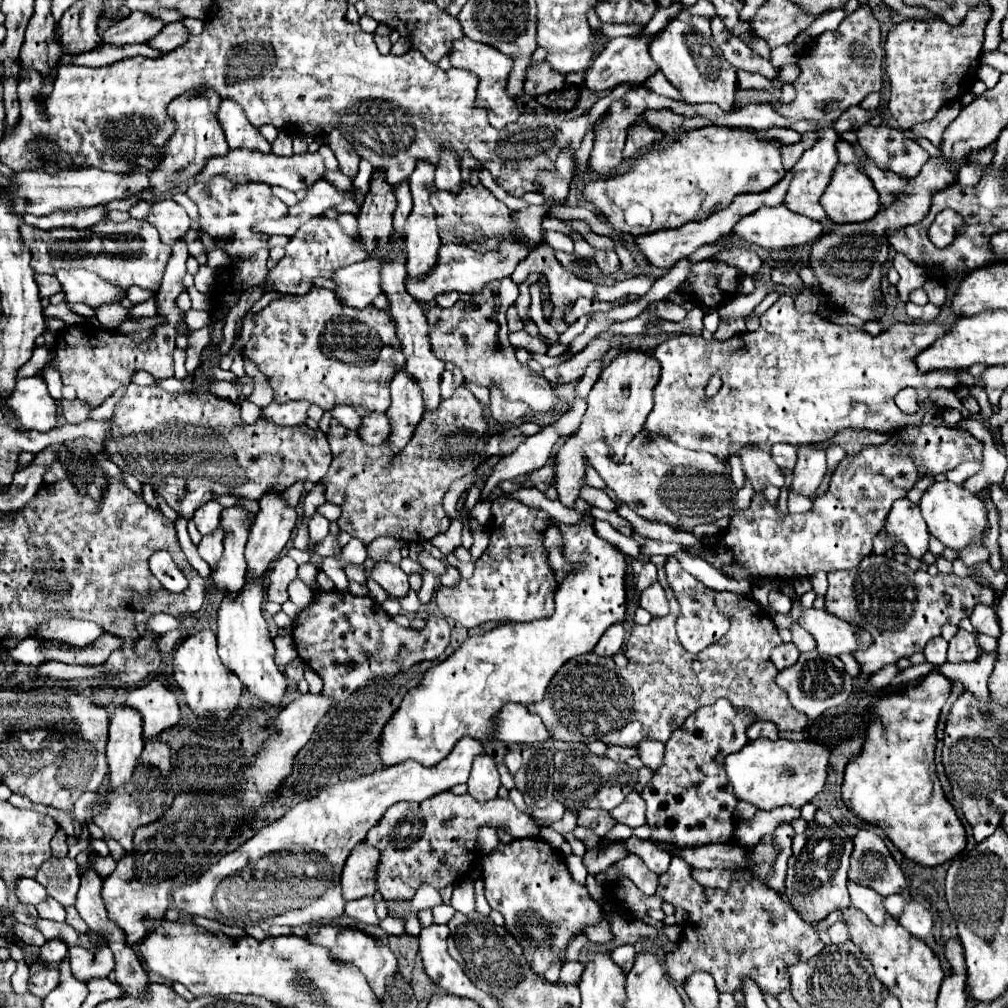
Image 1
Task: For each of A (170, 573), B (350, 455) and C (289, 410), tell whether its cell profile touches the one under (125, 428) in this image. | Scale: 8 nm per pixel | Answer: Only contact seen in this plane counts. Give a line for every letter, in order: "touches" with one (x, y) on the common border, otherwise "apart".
A: apart
B: touches (331, 457)
C: touches (280, 423)

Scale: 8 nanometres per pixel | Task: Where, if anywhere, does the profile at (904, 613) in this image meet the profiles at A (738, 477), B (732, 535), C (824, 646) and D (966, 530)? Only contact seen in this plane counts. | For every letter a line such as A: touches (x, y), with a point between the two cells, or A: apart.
A: apart
B: touches (850, 569)
C: touches (854, 626)
D: apart

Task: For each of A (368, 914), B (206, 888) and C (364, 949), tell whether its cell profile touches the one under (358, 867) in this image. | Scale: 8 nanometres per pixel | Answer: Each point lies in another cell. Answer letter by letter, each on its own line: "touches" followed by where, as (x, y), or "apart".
A: touches (359, 898)
B: touches (341, 872)
C: apart

